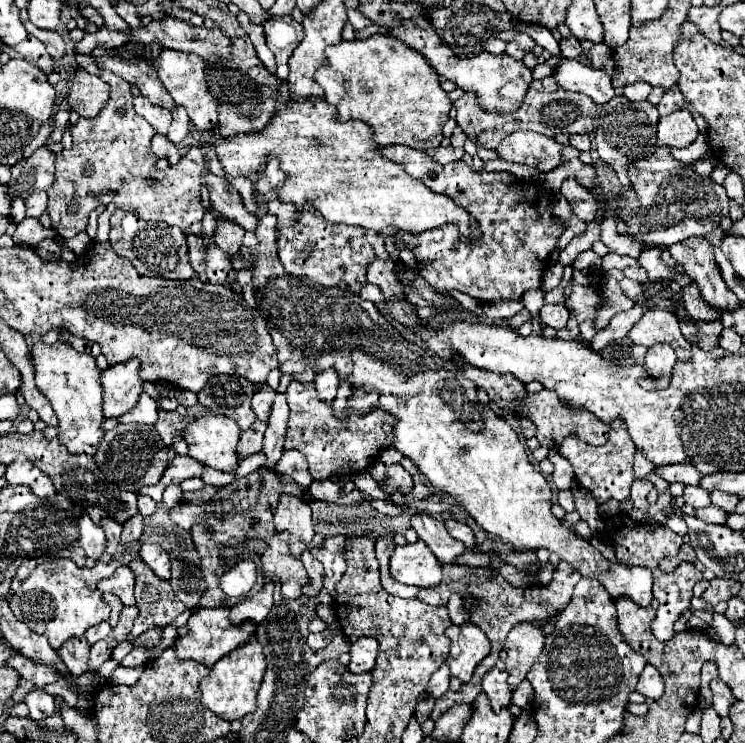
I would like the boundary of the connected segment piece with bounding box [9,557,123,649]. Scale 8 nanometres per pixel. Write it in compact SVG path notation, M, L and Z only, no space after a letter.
M115 557L111 563L97 561L95 567L77 567L71 559L53 559L37 565L31 575L21 583L19 591L9 597L13 615L31 627L35 633L41 633L49 639L53 649L59 649L69 637L81 637L89 627L105 621L111 607L103 601L103 593L97 589L97 581L109 577L117 565L123 563L123 557Z

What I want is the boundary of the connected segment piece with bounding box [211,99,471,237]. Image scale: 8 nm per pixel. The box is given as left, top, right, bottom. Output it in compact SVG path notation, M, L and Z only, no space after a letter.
M324 100L317 102L287 101L285 105L277 107L271 121L261 133L239 133L233 137L221 137L217 131L217 125L211 129L215 137L217 157L229 177L251 177L259 167L265 165L265 157L269 153L277 153L281 157L281 169L289 175L287 181L279 187L281 201L291 201L297 207L303 207L305 203L313 205L321 211L321 215L327 221L333 223L345 223L345 225L361 225L365 229L383 231L387 227L395 227L399 231L407 231L411 235L419 235L425 229L435 229L447 223L453 223L459 227L459 233L463 237L471 237L469 227L469 213L453 203L451 197L443 193L433 193L429 187L425 187L419 179L413 179L401 163L395 163L393 159L385 157L381 153L381 145L373 139L373 129L365 125L363 121L347 121L341 123L335 119L335 107Z

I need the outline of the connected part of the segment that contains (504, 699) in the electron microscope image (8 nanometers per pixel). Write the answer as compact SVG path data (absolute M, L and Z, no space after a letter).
M491 669L483 675L483 691L487 693L493 711L501 711L511 703L511 687L507 683L507 671Z

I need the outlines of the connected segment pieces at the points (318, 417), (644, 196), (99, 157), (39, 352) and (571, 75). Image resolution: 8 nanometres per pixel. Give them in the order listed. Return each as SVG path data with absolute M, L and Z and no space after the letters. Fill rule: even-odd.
M291 381L287 389L287 403L289 403L289 423L285 433L285 449L297 449L305 455L309 473L313 479L329 479L329 477L355 477L363 471L367 471L383 449L387 449L393 443L393 427L397 425L397 417L377 409L375 403L379 401L379 393L375 389L371 391L351 391L349 395L349 407L345 409L345 419L339 419L333 413L333 405L325 403L317 397L315 385ZM365 409L371 409L365 413ZM383 425L391 425L391 431L385 431Z
M681 167L665 173L641 171L629 179L637 191L639 207L631 213L615 211L601 223L601 241L609 247L611 253L639 257L643 243L649 247L659 247L679 243L691 235L707 235L719 227L721 217L729 215L729 203L723 185L713 183L709 177L699 177L691 167ZM621 221L627 223L627 235L621 235L617 231L617 225Z
M107 75L105 81L111 85L107 105L97 117L81 117L77 125L73 125L73 147L63 149L55 161L55 183L47 189L47 213L51 215L55 233L63 239L71 239L85 231L89 213L97 205L115 203L119 209L137 213L145 221L163 221L203 239L201 221L205 207L199 191L203 173L207 171L207 159L201 147L189 147L175 167L159 171L155 165L157 157L149 151L153 129L133 109L131 83L117 75Z
M41 341L31 349L35 363L35 383L37 389L51 401L59 417L59 439L69 447L71 453L95 455L99 441L105 431L101 423L103 415L103 391L101 391L101 369L95 363L95 357L77 353L71 345L57 341L53 345L43 345Z
M579 61L559 63L559 67L555 69L555 79L567 91L585 93L595 103L607 103L615 95L611 77L605 71L585 67Z

